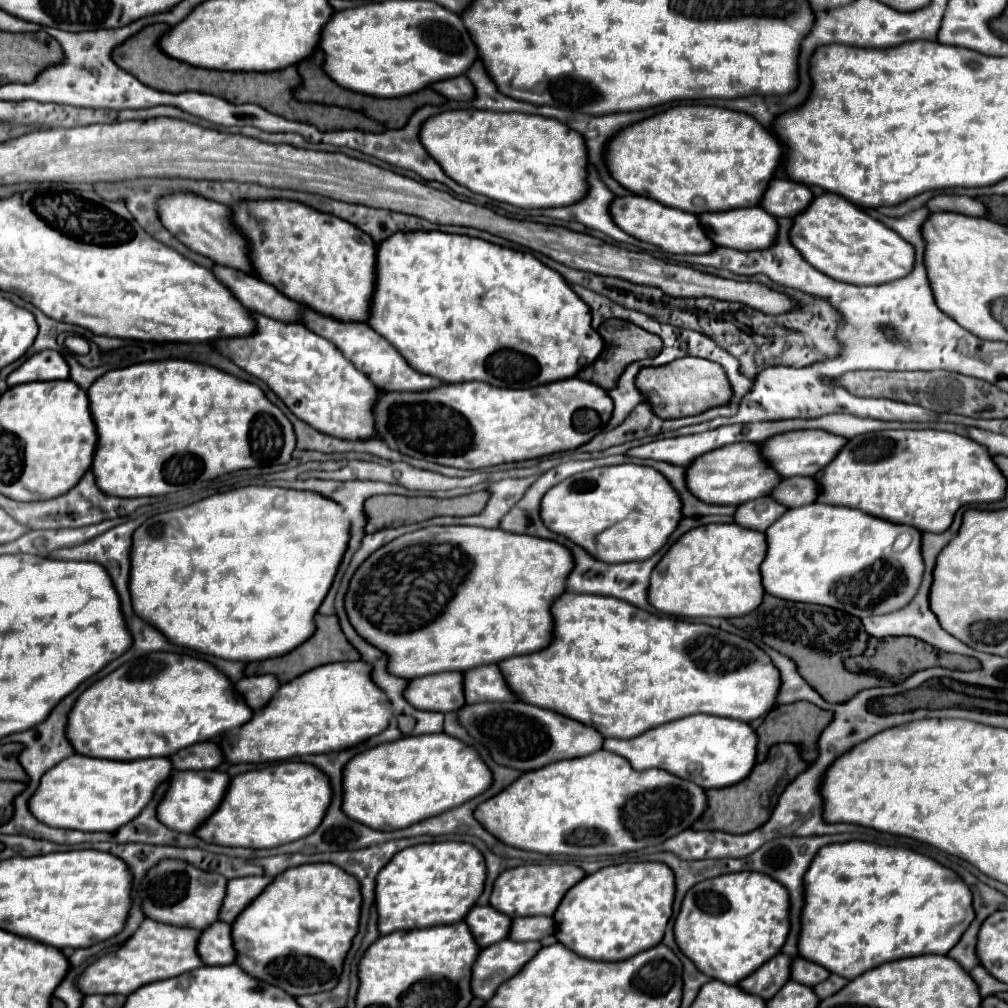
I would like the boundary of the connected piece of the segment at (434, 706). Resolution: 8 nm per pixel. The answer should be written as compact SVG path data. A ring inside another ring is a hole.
M440 672L440 674L428 674L424 678L414 678L408 682L404 698L420 710L454 712L460 706L464 706L462 674Z

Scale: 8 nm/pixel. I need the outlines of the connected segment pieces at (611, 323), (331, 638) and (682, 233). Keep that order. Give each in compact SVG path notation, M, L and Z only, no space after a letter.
M608 320L608 322L604 322L604 326L598 328L598 332L604 338L606 348L604 348L604 352L600 354L600 358L592 366L584 368L578 374L578 378L584 378L584 380L594 382L598 386L604 386L604 390L616 388L618 378L622 376L622 372L626 370L628 364L632 364L636 360L644 360L644 358L654 358L662 350L662 340L656 334L650 334L644 328L634 326L634 324L628 324L624 320Z
M316 614L314 624L316 624L316 632L304 644L300 644L298 648L294 648L292 652L288 652L284 656L246 664L246 674L272 674L272 676L276 676L280 680L280 684L286 684L296 674L304 674L306 670L312 670L312 668L316 668L320 664L330 664L330 662L340 662L340 660L358 660L360 658L360 654L356 654L352 644L344 638L344 632L340 630L336 616Z
M628 194L628 196L616 196L612 200L610 206L610 214L612 220L630 236L654 244L670 254L704 254L710 252L714 248L712 240L708 238L708 234L704 232L704 228L700 228L698 216L678 210L678 208L668 208L662 206L660 202L646 198L646 196L638 196L638 194Z

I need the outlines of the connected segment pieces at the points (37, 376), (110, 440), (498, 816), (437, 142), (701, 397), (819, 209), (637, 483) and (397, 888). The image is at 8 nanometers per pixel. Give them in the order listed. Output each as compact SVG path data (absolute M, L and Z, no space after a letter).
M44 350L30 356L20 368L16 368L8 376L8 386L18 386L24 382L34 380L66 380L68 378L68 364L64 358L54 350Z
M172 358L132 364L100 376L88 388L88 396L98 428L98 448L92 472L96 474L96 484L104 494L116 494L120 498L170 494L236 470L288 464L296 448L290 420L256 384L230 376L208 364Z
M608 750L524 772L476 808L478 822L506 846L540 854L604 856L634 852L690 828L704 812L704 790L660 768L634 770Z
M470 108L446 110L422 122L420 142L454 182L518 208L568 206L588 190L584 138L554 118Z
M680 358L676 362L670 362L668 366L658 368L644 368L636 384L640 386L642 394L648 398L648 402L654 404L654 412L660 418L682 418L682 416L696 416L702 414L714 406L724 406L732 398L732 386L726 378L726 372L710 360L704 358Z
M832 192L816 196L804 212L792 218L790 240L792 246L804 254L802 258L816 270L848 284L870 286L892 282L910 274L914 266L914 250L906 240L882 222L870 218L846 198Z
M620 464L580 472L552 486L540 502L544 526L608 564L644 560L656 554L680 522L680 498L650 466Z
M434 842L404 848L404 852L396 854L396 858L392 858L392 862L380 870L380 878L376 878L380 934L462 922L480 898L484 882L484 856L472 844Z

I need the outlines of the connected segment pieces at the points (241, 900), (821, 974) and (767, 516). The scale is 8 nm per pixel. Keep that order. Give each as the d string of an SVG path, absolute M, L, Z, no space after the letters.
M248 876L234 878L228 882L228 894L224 898L224 906L220 910L220 920L234 922L238 914L272 882L272 876Z
M800 956L792 964L792 980L802 982L806 986L816 986L816 984L824 982L828 976L830 976L830 972L824 966L814 964L810 960L804 960Z
M762 496L762 498L740 504L734 514L734 522L750 530L766 532L766 528L772 522L776 522L784 512L786 512L784 506L778 506L778 502L772 502L772 498Z

